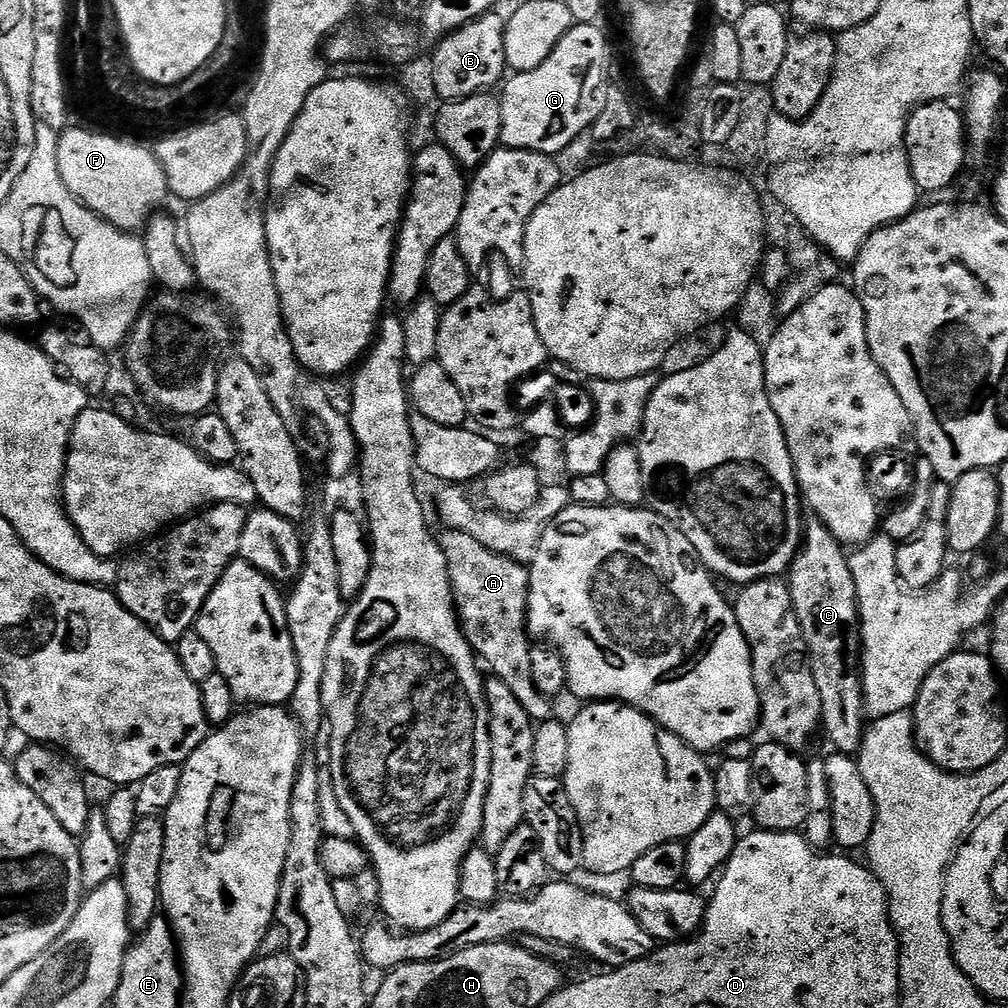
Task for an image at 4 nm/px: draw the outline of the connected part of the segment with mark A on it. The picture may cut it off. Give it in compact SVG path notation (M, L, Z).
M444 530L441 533L439 533L438 539L440 548L446 554L452 600L456 603L456 615L460 622L460 629L468 639L468 644L482 661L483 667L489 673L492 671L491 675L495 679L501 680L514 694L514 698L518 698L518 702L522 702L522 710L526 710L526 714L530 714L533 722L553 719L553 701L547 696L538 694L538 688L534 686L534 678L530 675L530 650L533 645L530 643L528 634L529 569L517 560L511 560L508 556L503 556L482 546L482 542L478 542L478 538L470 538L470 534L455 530Z

